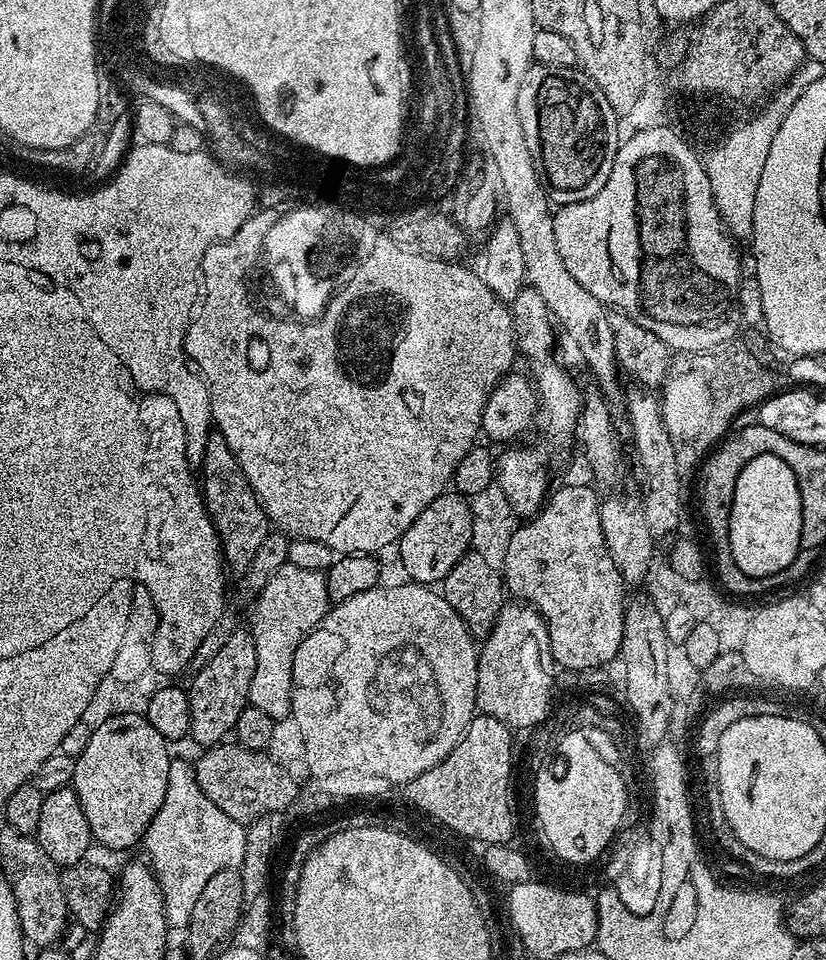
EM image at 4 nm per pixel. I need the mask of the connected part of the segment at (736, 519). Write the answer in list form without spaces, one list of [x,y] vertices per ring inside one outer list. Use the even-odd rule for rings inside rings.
[[[758,454],[738,474],[730,514],[730,548],[734,560],[748,576],[778,574],[790,566],[802,545],[804,510],[794,470],[774,454]]]

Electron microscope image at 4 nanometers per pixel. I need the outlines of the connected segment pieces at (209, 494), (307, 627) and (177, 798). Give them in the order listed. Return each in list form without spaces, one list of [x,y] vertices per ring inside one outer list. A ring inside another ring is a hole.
[[[215,430],[208,433],[206,438],[205,458],[202,463],[204,471],[204,505],[212,525],[220,539],[222,559],[233,573],[239,574],[250,566],[258,545],[262,538],[266,538],[270,531],[268,515],[260,505],[260,499],[254,494],[250,482],[242,474],[242,466],[238,466],[238,458],[234,458],[234,450],[226,446],[226,438]]]
[[[282,565],[260,592],[260,624],[251,625],[250,631],[258,650],[258,666],[250,682],[248,699],[251,707],[270,714],[274,721],[292,714],[292,667],[298,646],[320,624],[327,614],[330,601],[326,594],[323,572],[298,570],[298,566]]]
[[[179,758],[170,762],[170,774],[166,786],[166,798],[158,814],[144,831],[142,848],[148,851],[146,857],[156,880],[162,890],[164,899],[164,917],[169,929],[187,929],[194,902],[202,895],[209,878],[214,878],[218,870],[239,869],[246,853],[246,828],[230,814],[218,810],[196,781],[196,769]]]

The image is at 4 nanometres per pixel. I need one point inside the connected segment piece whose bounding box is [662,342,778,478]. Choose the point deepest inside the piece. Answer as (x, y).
(700, 399)

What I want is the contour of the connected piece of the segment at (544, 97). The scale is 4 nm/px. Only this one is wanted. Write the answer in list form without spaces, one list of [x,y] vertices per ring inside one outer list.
[[[541,64],[529,68],[524,76],[522,86],[518,90],[518,118],[522,122],[522,134],[526,134],[526,146],[536,163],[536,171],[540,173],[540,178],[544,182],[544,191],[547,192],[548,199],[553,205],[577,204],[590,199],[594,194],[598,194],[598,190],[602,190],[602,186],[606,186],[606,180],[610,177],[611,166],[614,163],[615,152],[618,151],[622,141],[622,133],[620,134],[620,128],[616,125],[618,117],[615,110],[610,106],[610,102],[606,102],[606,94],[602,94],[602,90],[598,90],[598,86],[583,70],[579,67],[555,68]]]

